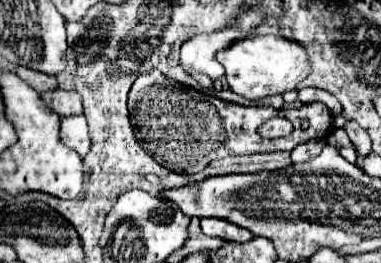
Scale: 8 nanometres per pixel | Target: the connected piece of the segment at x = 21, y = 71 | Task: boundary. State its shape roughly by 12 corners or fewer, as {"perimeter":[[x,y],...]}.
{"perimeter":[[17,67],[25,83],[37,93],[57,89],[53,75]]}

